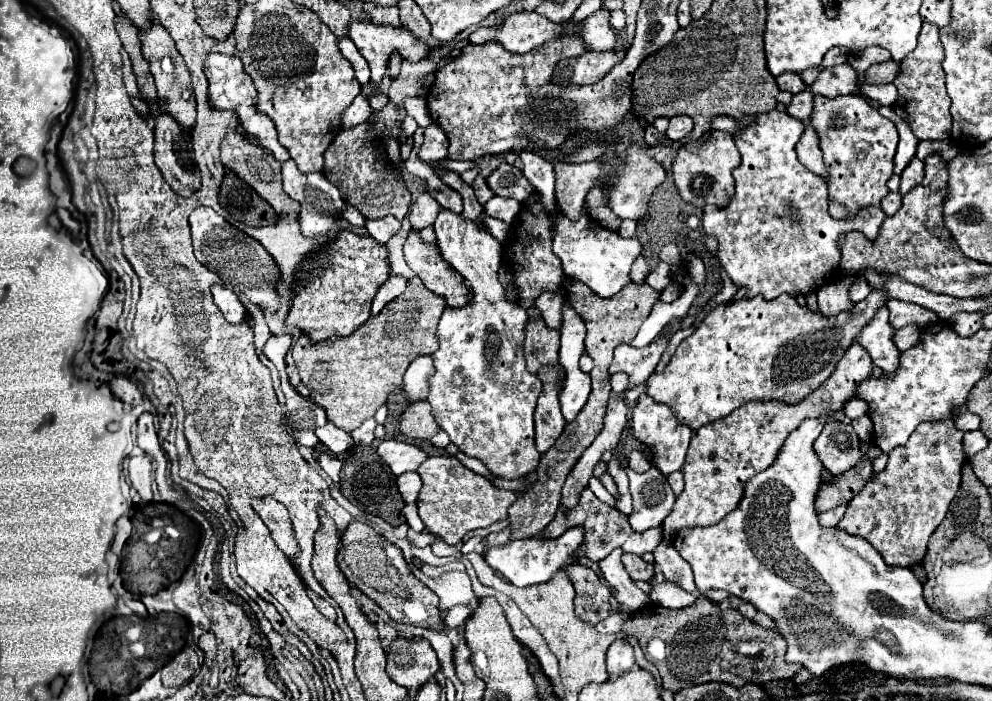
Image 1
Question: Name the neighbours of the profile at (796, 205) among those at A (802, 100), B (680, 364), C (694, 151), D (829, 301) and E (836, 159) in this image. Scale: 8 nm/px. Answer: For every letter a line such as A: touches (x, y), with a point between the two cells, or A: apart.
A: touches (793, 116)
B: touches (773, 298)
C: touches (733, 179)
D: touches (826, 283)
E: touches (861, 209)

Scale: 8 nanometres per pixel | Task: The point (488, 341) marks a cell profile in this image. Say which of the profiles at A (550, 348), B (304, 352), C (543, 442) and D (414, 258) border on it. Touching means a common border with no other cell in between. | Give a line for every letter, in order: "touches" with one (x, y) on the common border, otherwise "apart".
A: touches (523, 352)
B: touches (435, 331)
C: touches (533, 415)
D: touches (450, 265)

